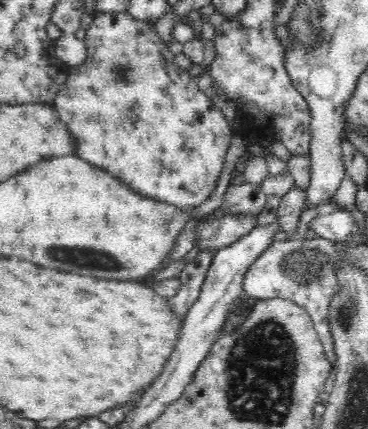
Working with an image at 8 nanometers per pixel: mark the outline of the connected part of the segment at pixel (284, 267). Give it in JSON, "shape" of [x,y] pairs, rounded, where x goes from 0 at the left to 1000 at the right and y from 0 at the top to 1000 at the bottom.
{"shape":[[[891,555],[739,559],[688,604],[658,648],[663,683],[690,697],[783,697],[832,718],[902,846],[910,837],[905,837],[908,825],[902,825],[889,711],[902,685],[916,676],[913,653],[902,636],[908,611],[910,590],[905,590],[902,564]]]}

